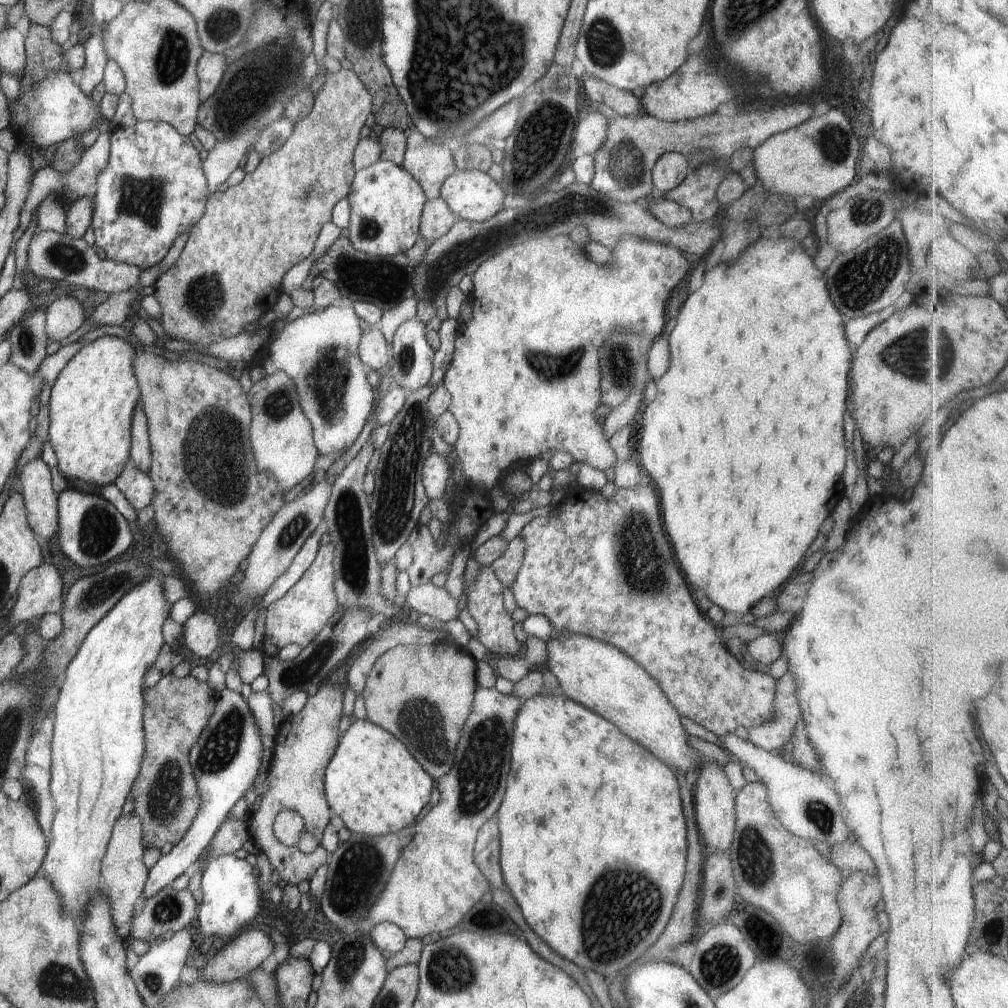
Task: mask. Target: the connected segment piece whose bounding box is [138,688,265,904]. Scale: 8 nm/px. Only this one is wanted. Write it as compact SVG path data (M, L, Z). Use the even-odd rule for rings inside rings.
M228 688L222 690L218 694L212 717L200 734L199 740L193 745L189 755L191 769L199 788L200 809L183 839L174 845L168 855L161 856L157 864L154 864L154 867L149 870L138 904L153 897L165 886L171 885L175 878L185 874L193 862L200 860L220 826L227 820L232 807L253 786L259 770L261 770L264 750L258 726L255 724L246 700L240 693L233 692Z

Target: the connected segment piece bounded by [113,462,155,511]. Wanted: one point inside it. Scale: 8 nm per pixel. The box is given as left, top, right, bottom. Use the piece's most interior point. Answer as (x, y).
(137, 487)

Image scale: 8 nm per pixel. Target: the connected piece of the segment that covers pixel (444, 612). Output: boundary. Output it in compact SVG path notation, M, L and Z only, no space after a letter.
M432 583L414 586L404 598L404 603L414 616L427 615L447 622L457 618L458 599L454 599L446 588L438 588Z

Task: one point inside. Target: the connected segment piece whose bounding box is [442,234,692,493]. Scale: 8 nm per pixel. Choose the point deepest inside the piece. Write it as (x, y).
(525, 378)

